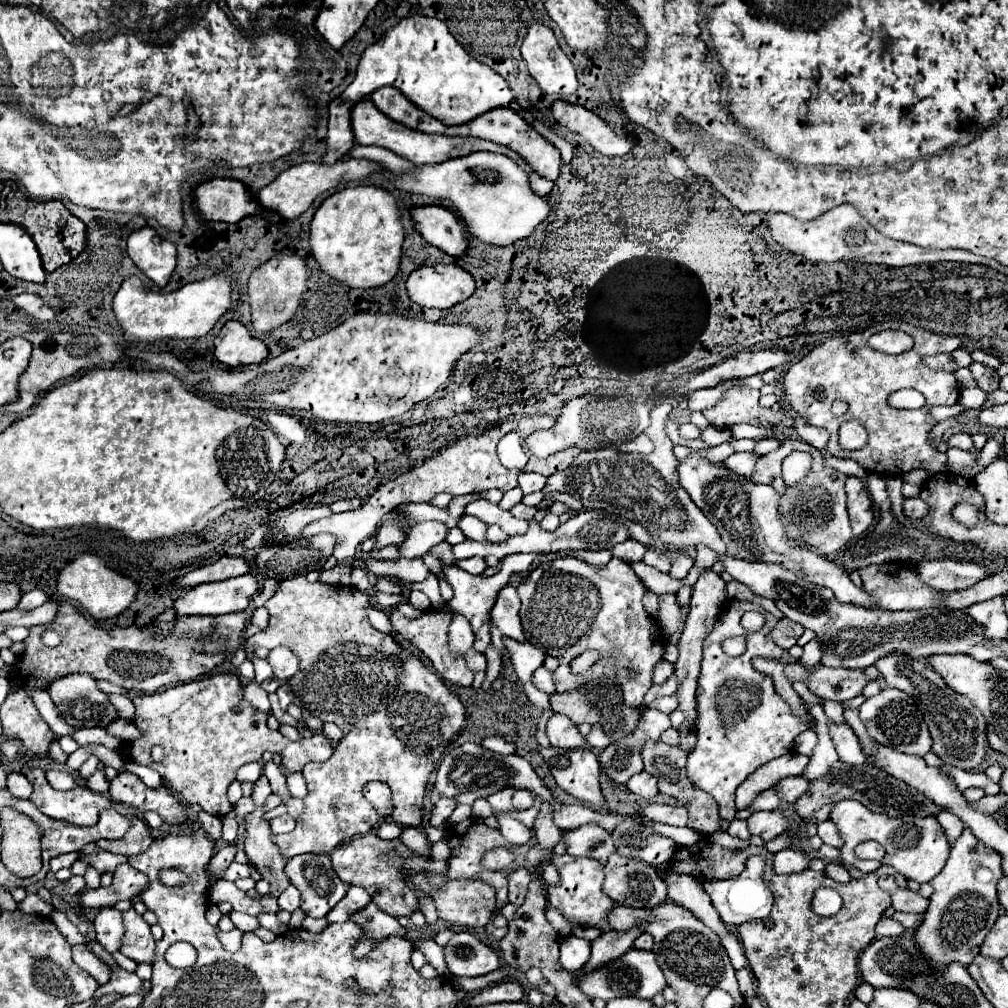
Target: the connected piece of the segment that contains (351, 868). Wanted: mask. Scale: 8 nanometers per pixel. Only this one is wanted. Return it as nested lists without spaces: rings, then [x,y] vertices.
[[[368,833],[368,835],[362,835],[358,839],[352,839],[344,845],[340,845],[334,853],[332,853],[332,867],[334,871],[338,873],[338,877],[348,883],[348,885],[358,885],[358,887],[364,887],[366,891],[374,891],[378,889],[378,897],[374,899],[378,903],[378,907],[392,915],[392,917],[410,917],[414,911],[420,909],[420,901],[416,897],[416,891],[410,889],[410,881],[404,879],[402,871],[400,871],[400,865],[398,863],[384,863],[378,859],[378,853],[384,851],[384,849],[396,849],[400,851],[400,857],[406,861],[412,857],[412,851],[400,841],[400,839],[394,839],[394,841],[384,841],[380,839],[378,835],[374,833]]]

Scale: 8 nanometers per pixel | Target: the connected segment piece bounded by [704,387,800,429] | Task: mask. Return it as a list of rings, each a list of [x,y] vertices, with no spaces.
[[[748,387],[732,389],[712,409],[706,409],[704,417],[708,419],[710,425],[722,429],[728,429],[736,423],[752,423],[754,419],[774,425],[782,423],[784,419],[792,419],[794,427],[798,425],[800,415],[792,411],[776,411],[770,407],[768,409],[760,407],[758,399],[760,399],[760,391],[756,389],[748,389]]]

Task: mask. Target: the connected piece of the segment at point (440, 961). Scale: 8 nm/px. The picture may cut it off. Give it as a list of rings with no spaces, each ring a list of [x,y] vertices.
[[[432,939],[426,941],[416,941],[416,949],[420,949],[426,957],[426,961],[438,971],[438,975],[444,975],[448,971],[448,965],[444,961],[444,949],[436,945]]]

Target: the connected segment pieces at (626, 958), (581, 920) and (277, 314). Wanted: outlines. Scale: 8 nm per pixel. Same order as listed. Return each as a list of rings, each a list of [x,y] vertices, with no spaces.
[[[630,949],[626,955],[622,955],[616,961],[610,961],[606,967],[600,967],[588,975],[580,977],[580,989],[588,993],[588,997],[600,997],[604,1001],[614,999],[614,997],[642,997],[642,999],[652,999],[654,995],[662,993],[666,989],[666,979],[664,973],[658,969],[654,953],[652,951],[640,951],[640,949]]]
[[[552,853],[550,865],[554,865],[558,869],[560,883],[546,887],[548,903],[552,907],[556,907],[566,917],[566,921],[570,921],[572,927],[582,925],[582,927],[598,927],[602,931],[608,931],[610,929],[608,913],[616,907],[616,903],[602,891],[602,883],[604,883],[602,865],[596,859],[572,857],[568,853],[564,853],[564,855]]]
[[[276,255],[270,261],[266,261],[264,265],[260,265],[250,275],[250,281],[248,281],[254,331],[268,333],[268,331],[284,325],[284,303],[286,303],[286,299],[288,299],[288,313],[292,319],[298,305],[300,305],[302,293],[306,289],[306,281],[308,281],[308,269],[306,269],[304,259],[300,259],[298,255]]]

